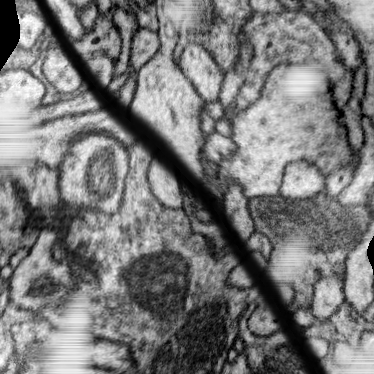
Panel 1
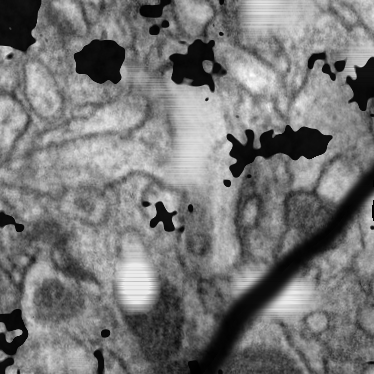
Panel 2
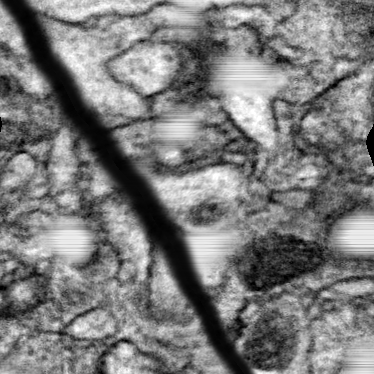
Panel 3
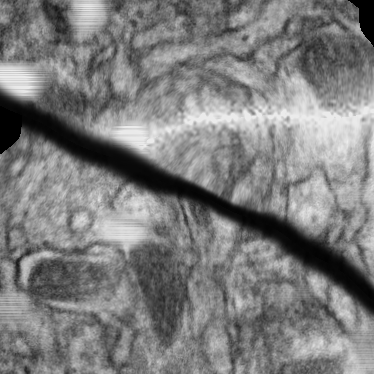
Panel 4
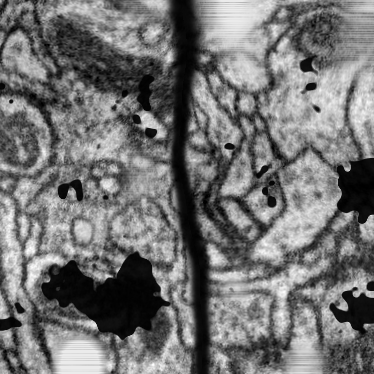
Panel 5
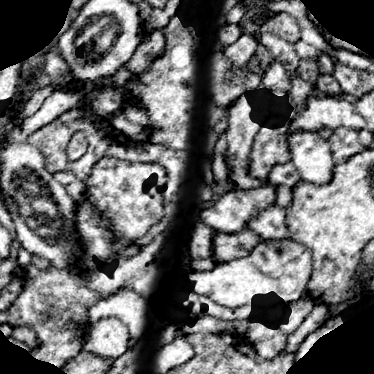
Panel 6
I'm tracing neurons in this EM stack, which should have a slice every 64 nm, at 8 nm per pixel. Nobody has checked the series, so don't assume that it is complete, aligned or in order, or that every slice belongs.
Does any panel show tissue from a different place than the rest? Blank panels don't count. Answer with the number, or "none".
none

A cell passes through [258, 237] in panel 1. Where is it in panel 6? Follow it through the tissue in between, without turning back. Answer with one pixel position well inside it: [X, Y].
[229, 247]

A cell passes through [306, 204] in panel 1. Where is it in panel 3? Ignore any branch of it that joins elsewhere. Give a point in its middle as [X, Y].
[213, 52]

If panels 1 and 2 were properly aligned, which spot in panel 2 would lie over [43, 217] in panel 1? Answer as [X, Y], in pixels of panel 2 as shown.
[37, 232]

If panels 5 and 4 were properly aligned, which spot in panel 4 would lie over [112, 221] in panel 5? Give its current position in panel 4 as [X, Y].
[113, 200]

